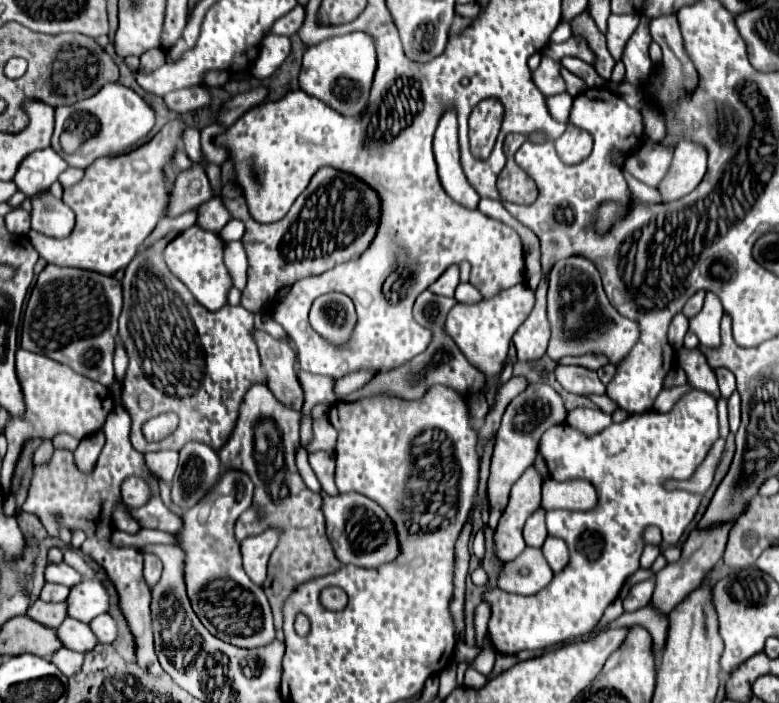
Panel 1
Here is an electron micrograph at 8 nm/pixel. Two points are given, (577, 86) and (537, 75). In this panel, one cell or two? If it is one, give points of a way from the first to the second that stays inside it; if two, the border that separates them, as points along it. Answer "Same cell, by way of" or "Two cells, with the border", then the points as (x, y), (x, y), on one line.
Two cells, with the border (563, 67), (561, 73), (563, 79), (566, 81), (566, 91)

